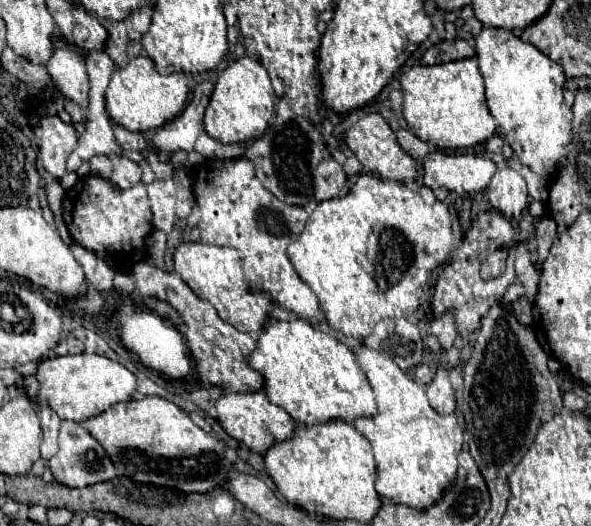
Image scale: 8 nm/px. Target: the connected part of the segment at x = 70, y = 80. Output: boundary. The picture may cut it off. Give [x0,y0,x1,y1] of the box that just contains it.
[47,49,87,107]

